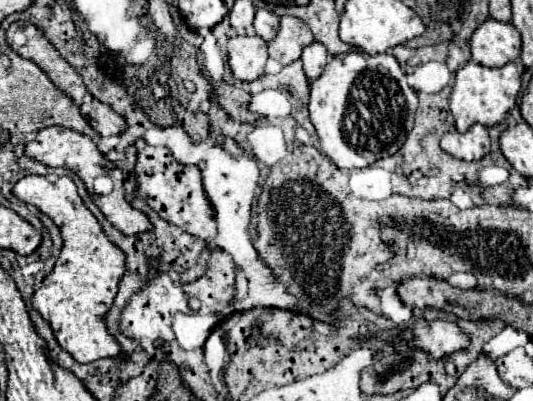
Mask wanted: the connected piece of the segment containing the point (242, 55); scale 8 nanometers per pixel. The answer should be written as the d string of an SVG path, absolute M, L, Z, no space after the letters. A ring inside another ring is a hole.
M236 35L228 41L228 63L232 75L240 81L254 81L264 75L268 61L266 41L258 35Z

